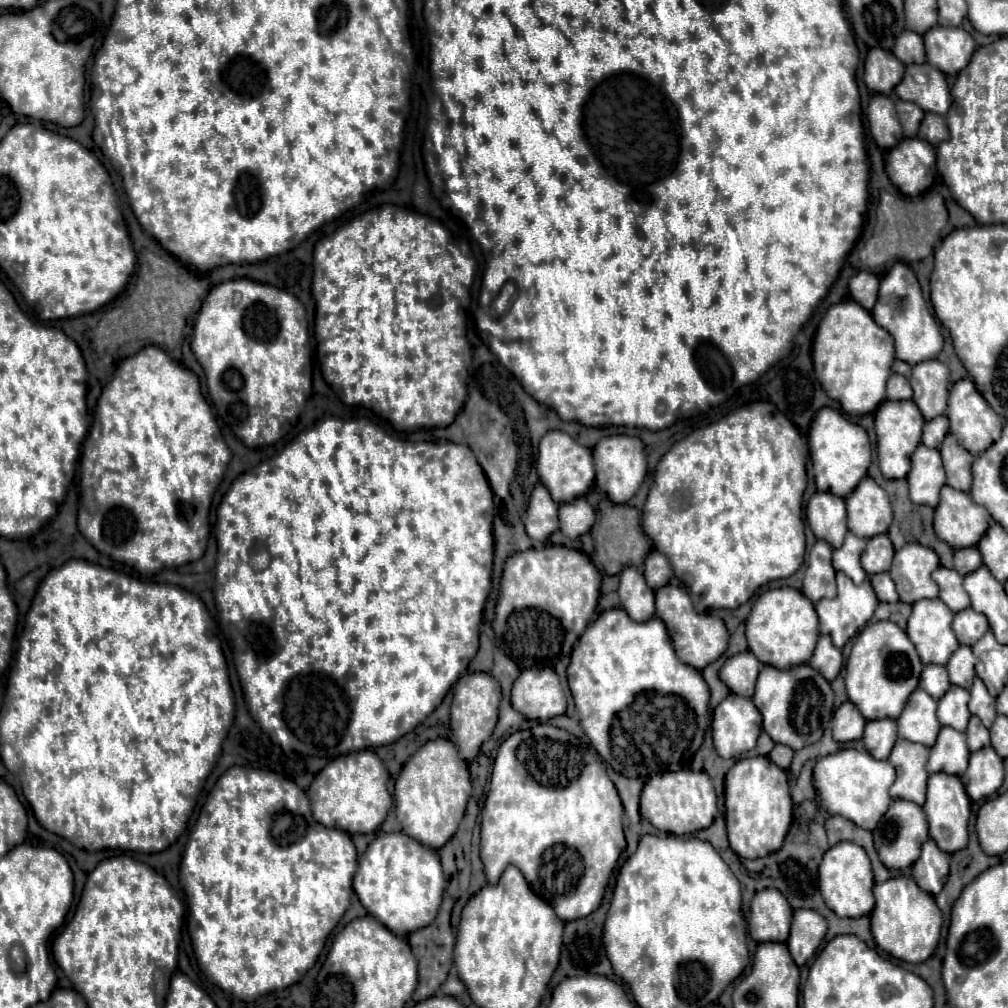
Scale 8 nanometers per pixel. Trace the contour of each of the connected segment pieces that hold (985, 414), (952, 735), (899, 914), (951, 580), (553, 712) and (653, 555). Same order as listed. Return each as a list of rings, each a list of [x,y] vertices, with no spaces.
[[[962,378],[952,386],[946,416],[950,420],[950,432],[970,454],[984,452],[992,442],[996,442],[996,438],[1000,438],[1000,432],[1004,426],[1002,418],[988,406],[988,402],[984,402],[982,394],[976,390],[970,378]]]
[[[944,726],[938,734],[936,744],[930,748],[928,774],[946,772],[946,774],[962,776],[964,770],[968,768],[968,758],[970,758],[970,750],[966,746],[964,732]]]
[[[896,876],[874,886],[876,906],[870,914],[872,934],[878,948],[904,962],[924,962],[932,956],[942,928],[942,912],[934,902],[934,896],[920,890],[908,876]]]
[[[938,566],[932,572],[932,580],[938,584],[940,594],[938,598],[952,610],[952,612],[960,612],[964,608],[970,606],[970,598],[966,594],[966,590],[962,588],[962,576],[956,570]]]
[[[528,668],[512,686],[512,708],[530,720],[550,720],[566,712],[566,698],[552,668]]]
[[[652,550],[644,562],[644,578],[646,578],[648,586],[652,590],[666,586],[670,576],[672,576],[672,568],[670,568],[668,558],[664,554],[660,554],[658,550]]]

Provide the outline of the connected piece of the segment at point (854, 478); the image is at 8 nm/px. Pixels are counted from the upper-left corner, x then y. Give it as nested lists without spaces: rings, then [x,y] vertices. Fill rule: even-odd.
[[[828,406],[818,410],[816,418],[812,420],[808,432],[808,448],[810,448],[816,488],[836,494],[840,498],[846,498],[856,488],[856,482],[860,482],[860,478],[866,476],[866,470],[870,466],[870,442],[866,430],[846,420],[838,410]]]

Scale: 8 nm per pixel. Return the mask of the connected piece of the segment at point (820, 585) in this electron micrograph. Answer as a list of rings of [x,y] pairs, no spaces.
[[[818,540],[808,554],[802,594],[812,602],[836,596],[836,580],[834,580],[836,572],[832,568],[830,556],[832,556],[832,546],[828,546],[828,542],[824,540]]]

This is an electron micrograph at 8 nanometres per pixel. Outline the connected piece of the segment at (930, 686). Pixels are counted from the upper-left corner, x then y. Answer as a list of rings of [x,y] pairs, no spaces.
[[[926,664],[920,676],[920,688],[928,690],[928,694],[932,694],[932,698],[940,698],[940,694],[944,694],[944,690],[948,690],[950,680],[948,680],[948,672],[944,666],[940,664]]]

